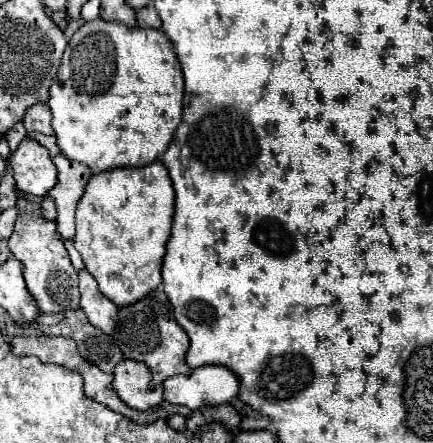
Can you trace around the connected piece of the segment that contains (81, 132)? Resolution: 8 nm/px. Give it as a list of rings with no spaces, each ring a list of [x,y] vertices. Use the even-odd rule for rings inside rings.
[[[94,19],[90,23],[84,23],[68,41],[64,57],[62,57],[62,65],[58,69],[56,79],[50,85],[50,99],[48,99],[48,107],[52,111],[52,129],[56,133],[58,139],[58,147],[60,151],[68,157],[74,159],[78,163],[84,163],[86,167],[90,167],[92,173],[102,173],[114,167],[144,167],[146,163],[156,161],[158,157],[164,155],[164,151],[168,149],[178,125],[180,125],[180,117],[182,117],[182,97],[184,97],[184,79],[182,79],[182,69],[180,63],[176,59],[174,47],[170,45],[168,37],[160,31],[160,29],[142,29],[142,27],[132,27],[128,29],[122,23],[112,23],[112,21],[102,21],[102,19]]]

